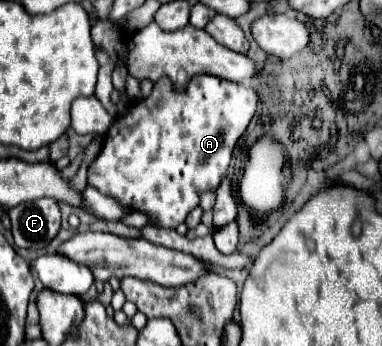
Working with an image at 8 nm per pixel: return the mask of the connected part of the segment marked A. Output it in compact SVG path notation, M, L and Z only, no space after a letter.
M198 74L182 92L172 90L168 78L160 78L148 98L130 100L128 112L112 120L98 158L88 168L88 186L112 194L124 206L148 214L158 228L176 228L198 206L200 194L214 192L228 170L232 150L256 114L258 96L244 84L228 82L210 74Z

